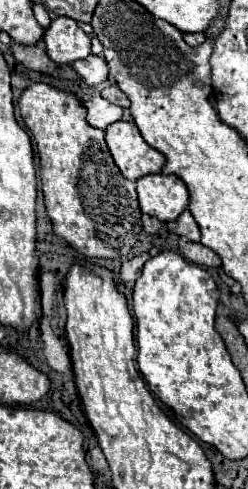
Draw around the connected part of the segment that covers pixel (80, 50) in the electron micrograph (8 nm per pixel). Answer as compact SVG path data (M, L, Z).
M58 16L44 32L46 52L58 64L72 64L90 56L90 36L72 18Z

